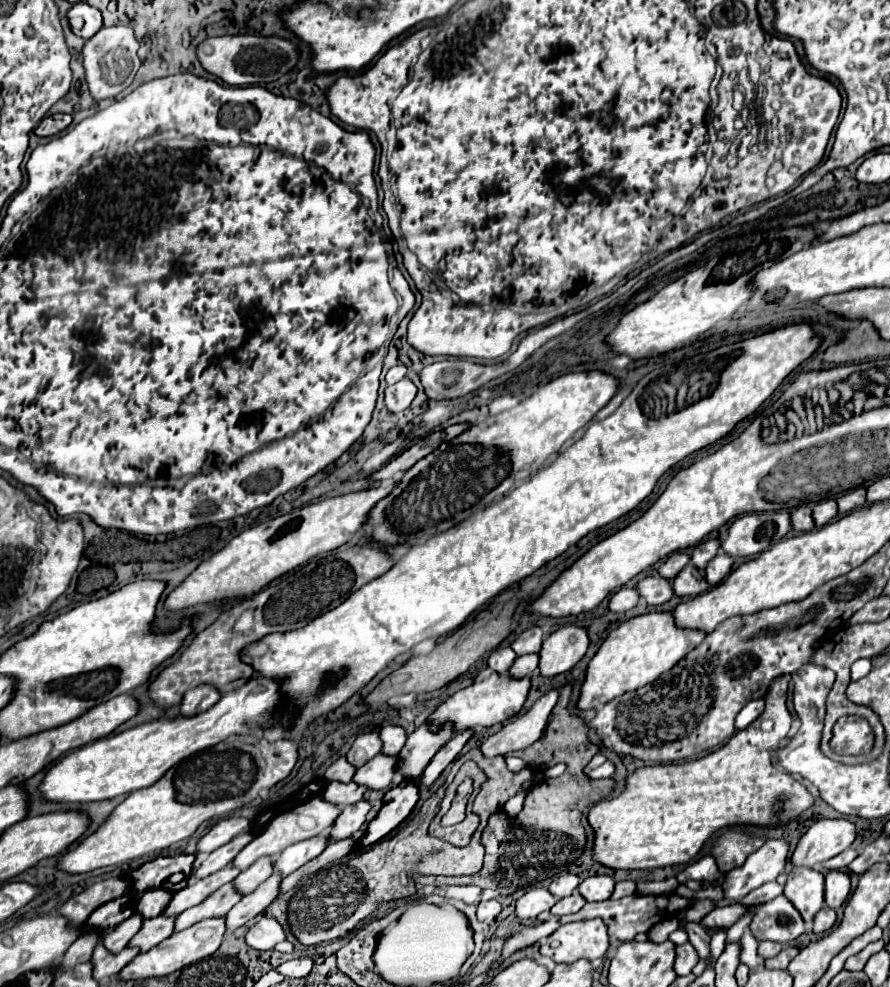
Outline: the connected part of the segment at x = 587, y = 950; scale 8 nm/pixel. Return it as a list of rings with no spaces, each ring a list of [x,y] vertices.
[[[601,919],[567,923],[541,939],[541,953],[557,963],[573,963],[579,959],[593,961],[603,957],[607,947],[607,925]]]

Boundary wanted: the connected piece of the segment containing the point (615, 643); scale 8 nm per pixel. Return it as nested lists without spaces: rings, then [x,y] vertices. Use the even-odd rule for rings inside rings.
[[[657,611],[625,621],[609,633],[609,637],[603,641],[603,645],[591,659],[577,707],[583,711],[597,709],[627,691],[635,691],[647,683],[657,681],[661,673],[669,671],[681,655],[695,649],[697,643],[701,643],[703,639],[705,633],[699,629],[677,627],[671,613]]]

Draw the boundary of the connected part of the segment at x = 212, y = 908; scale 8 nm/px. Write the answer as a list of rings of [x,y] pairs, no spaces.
[[[231,883],[223,885],[221,889],[217,889],[215,893],[211,893],[203,903],[183,911],[177,919],[175,919],[175,931],[183,931],[203,919],[209,919],[209,917],[225,917],[229,913],[229,909],[241,899],[243,895],[237,893]]]

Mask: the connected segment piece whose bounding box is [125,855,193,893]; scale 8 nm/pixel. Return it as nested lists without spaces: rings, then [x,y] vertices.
[[[179,855],[179,857],[157,857],[153,861],[143,863],[141,867],[127,871],[125,877],[133,881],[133,893],[143,893],[149,889],[159,889],[165,881],[175,875],[191,875],[193,871],[193,855]]]

